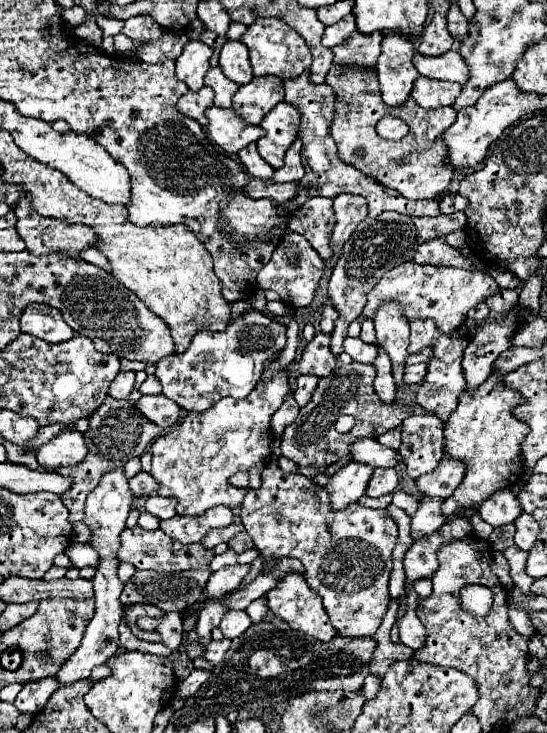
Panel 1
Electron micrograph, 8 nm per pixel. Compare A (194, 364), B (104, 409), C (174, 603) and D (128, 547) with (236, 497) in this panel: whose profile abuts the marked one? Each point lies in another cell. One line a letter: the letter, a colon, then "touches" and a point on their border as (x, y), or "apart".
A: touches (225, 396)
B: touches (156, 439)
C: apart
D: touches (206, 546)

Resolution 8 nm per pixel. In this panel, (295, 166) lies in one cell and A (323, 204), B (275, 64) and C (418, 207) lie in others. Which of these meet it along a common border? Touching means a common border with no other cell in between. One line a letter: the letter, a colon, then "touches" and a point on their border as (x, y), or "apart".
A: apart
B: apart
C: touches (301, 157)

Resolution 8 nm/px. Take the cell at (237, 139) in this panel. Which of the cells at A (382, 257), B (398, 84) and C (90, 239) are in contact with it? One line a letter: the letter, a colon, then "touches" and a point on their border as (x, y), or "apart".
A: apart
B: apart
C: apart

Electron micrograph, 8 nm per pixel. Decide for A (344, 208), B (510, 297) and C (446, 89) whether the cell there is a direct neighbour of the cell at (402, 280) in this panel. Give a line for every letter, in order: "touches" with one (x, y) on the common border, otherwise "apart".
A: apart
B: touches (491, 294)
C: apart

